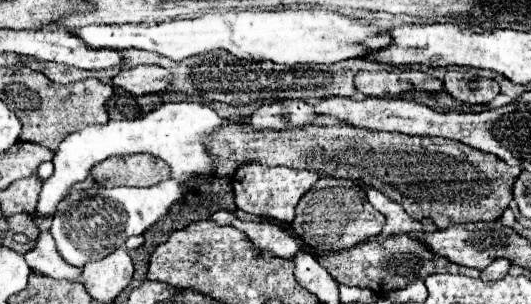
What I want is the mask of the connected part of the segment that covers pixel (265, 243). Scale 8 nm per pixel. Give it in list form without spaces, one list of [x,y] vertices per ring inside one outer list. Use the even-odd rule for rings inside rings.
[[[216,212],[212,218],[218,224],[230,224],[236,230],[244,232],[260,256],[272,254],[276,258],[292,260],[300,250],[298,242],[288,232],[284,232],[282,228],[278,228],[278,225],[268,220],[260,222],[242,221],[230,212]]]

